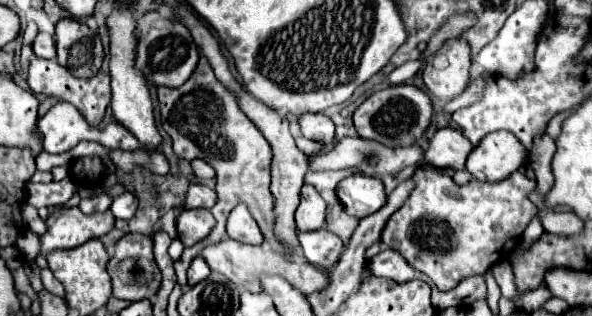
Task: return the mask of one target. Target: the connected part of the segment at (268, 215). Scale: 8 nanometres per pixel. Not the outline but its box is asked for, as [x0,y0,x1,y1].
[158,55,286,287]

